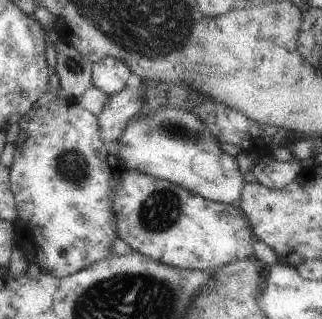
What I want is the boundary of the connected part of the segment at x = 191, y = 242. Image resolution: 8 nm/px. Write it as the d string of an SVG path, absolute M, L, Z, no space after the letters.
M117 168L119 182L113 189L112 209L116 218L117 237L131 246L133 251L154 261L182 269L199 269L214 272L220 266L251 257L254 241L245 213L237 204L215 202L185 190L182 186L158 179L138 169Z

